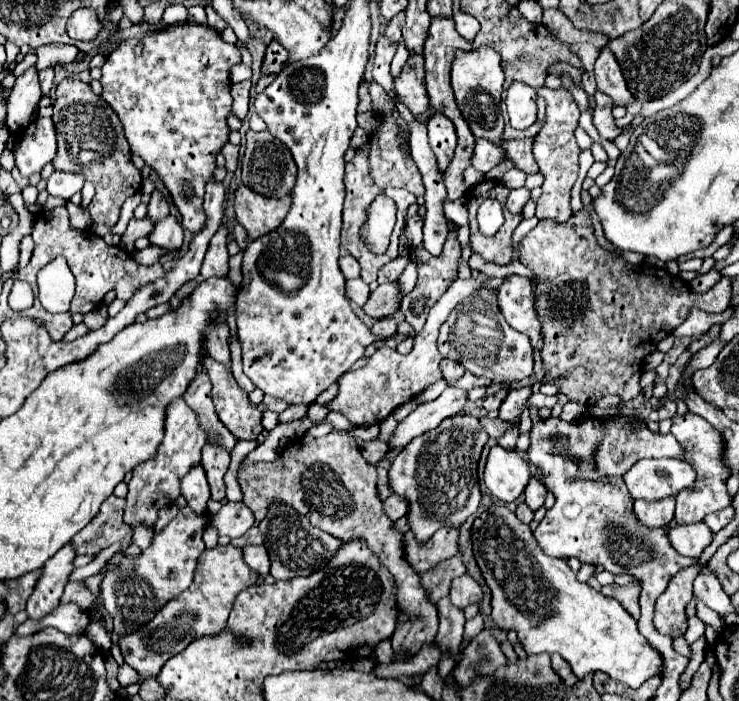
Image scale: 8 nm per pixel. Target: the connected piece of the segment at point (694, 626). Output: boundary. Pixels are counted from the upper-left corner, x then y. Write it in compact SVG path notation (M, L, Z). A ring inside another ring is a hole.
M689 618L689 630L687 630L687 636L685 636L685 640L691 644L691 642L695 642L701 634L705 632L705 622L701 620L701 618Z

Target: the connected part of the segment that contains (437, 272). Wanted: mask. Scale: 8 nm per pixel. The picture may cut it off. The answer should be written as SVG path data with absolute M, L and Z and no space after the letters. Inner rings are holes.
M449 232L449 238L445 242L445 248L441 252L441 256L432 256L424 247L423 244L410 256L410 259L415 258L417 262L417 270L419 270L419 280L415 284L415 288L403 296L401 300L401 312L405 316L405 322L409 322L413 326L413 330L421 330L425 324L425 318L429 314L429 308L433 308L433 304L445 294L445 290L449 288L458 275L458 260L461 256L461 248L459 242L455 238L455 232Z

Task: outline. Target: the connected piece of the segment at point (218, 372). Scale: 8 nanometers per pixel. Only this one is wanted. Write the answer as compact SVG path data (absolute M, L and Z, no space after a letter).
M211 356L205 358L203 366L213 384L213 404L221 422L231 432L233 432L233 426L237 426L235 434L261 434L263 414L249 404L247 392L243 392L237 386L231 370L227 370L223 364L217 364Z

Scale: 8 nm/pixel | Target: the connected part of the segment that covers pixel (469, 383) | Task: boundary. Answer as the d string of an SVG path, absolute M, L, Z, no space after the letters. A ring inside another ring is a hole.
M465 372L465 376L461 378L461 380L457 380L457 382L449 382L449 384L453 384L453 386L459 386L459 388L475 388L475 386L489 386L491 384L491 380L485 380L485 378L479 378L479 376L473 376L471 372Z

